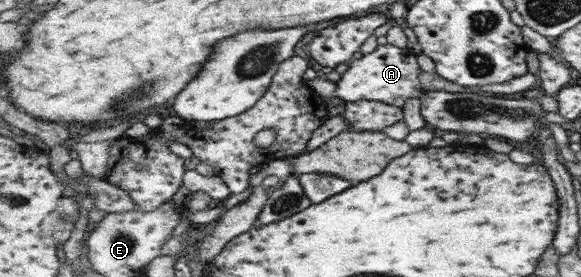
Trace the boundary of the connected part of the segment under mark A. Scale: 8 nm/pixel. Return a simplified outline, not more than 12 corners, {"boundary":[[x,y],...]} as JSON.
{"boundary":[[387,42],[349,64],[335,96],[402,107],[425,93],[411,48]]}

